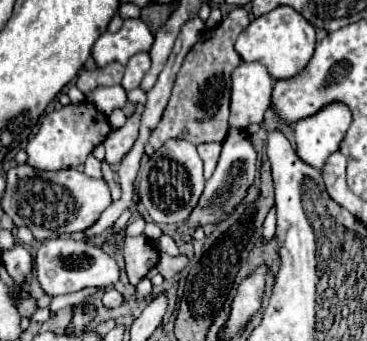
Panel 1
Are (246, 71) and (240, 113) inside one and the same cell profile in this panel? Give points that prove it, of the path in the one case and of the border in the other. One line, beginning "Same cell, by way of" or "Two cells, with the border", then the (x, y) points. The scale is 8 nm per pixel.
Same cell, by way of (253, 97)

